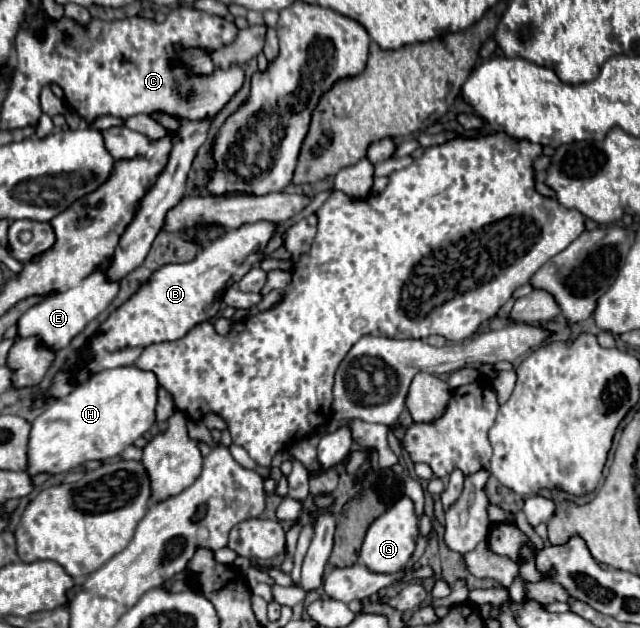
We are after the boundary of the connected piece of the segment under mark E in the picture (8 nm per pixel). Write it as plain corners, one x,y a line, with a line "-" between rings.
98,270
84,278
78,286
62,292
48,296
42,304
34,304
34,308
28,308
20,318
18,318
18,336
20,338
30,338
30,336
46,336
48,350
58,352
70,344
70,340
80,334
88,322
92,322
98,314
102,314
108,304
114,300
118,294
118,284
108,282
104,276
104,270

